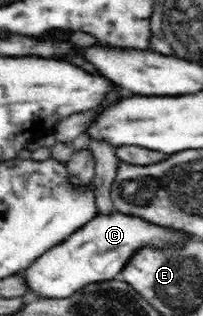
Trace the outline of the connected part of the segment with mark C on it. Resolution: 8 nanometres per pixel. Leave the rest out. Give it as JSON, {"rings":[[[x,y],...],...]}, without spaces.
{"rings":[[[117,210],[109,215],[98,214],[69,235],[65,241],[45,251],[37,261],[19,274],[22,274],[26,286],[33,295],[65,299],[81,291],[86,285],[119,278],[120,271],[139,247],[143,245],[163,247],[167,243],[181,243],[181,239],[185,237],[183,231],[163,229],[159,225],[140,217],[125,215]]]}

